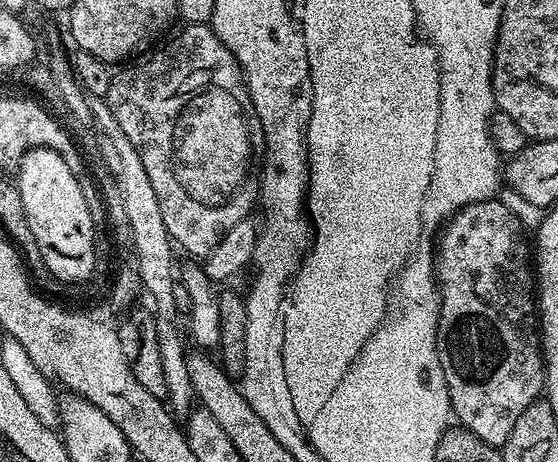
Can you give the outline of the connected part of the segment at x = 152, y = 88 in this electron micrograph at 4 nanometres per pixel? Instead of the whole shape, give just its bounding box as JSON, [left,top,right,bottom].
[104,24,266,256]

